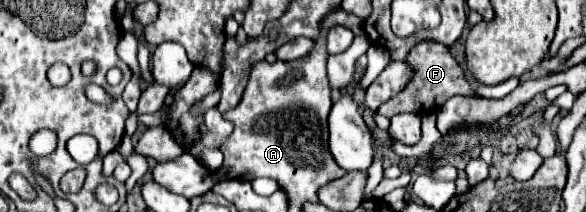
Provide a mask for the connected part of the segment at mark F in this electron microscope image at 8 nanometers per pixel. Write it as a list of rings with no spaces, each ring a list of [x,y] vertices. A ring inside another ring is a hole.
[[[419,43],[417,47],[413,47],[413,51],[407,57],[407,63],[415,67],[415,77],[411,79],[409,87],[405,87],[405,91],[401,91],[401,95],[389,99],[389,103],[383,103],[377,113],[385,115],[385,117],[393,117],[399,113],[417,113],[417,115],[425,115],[431,111],[441,109],[441,105],[455,97],[455,95],[471,95],[471,85],[467,83],[463,69],[459,67],[459,63],[453,59],[453,55],[449,53],[449,49],[441,43]]]

